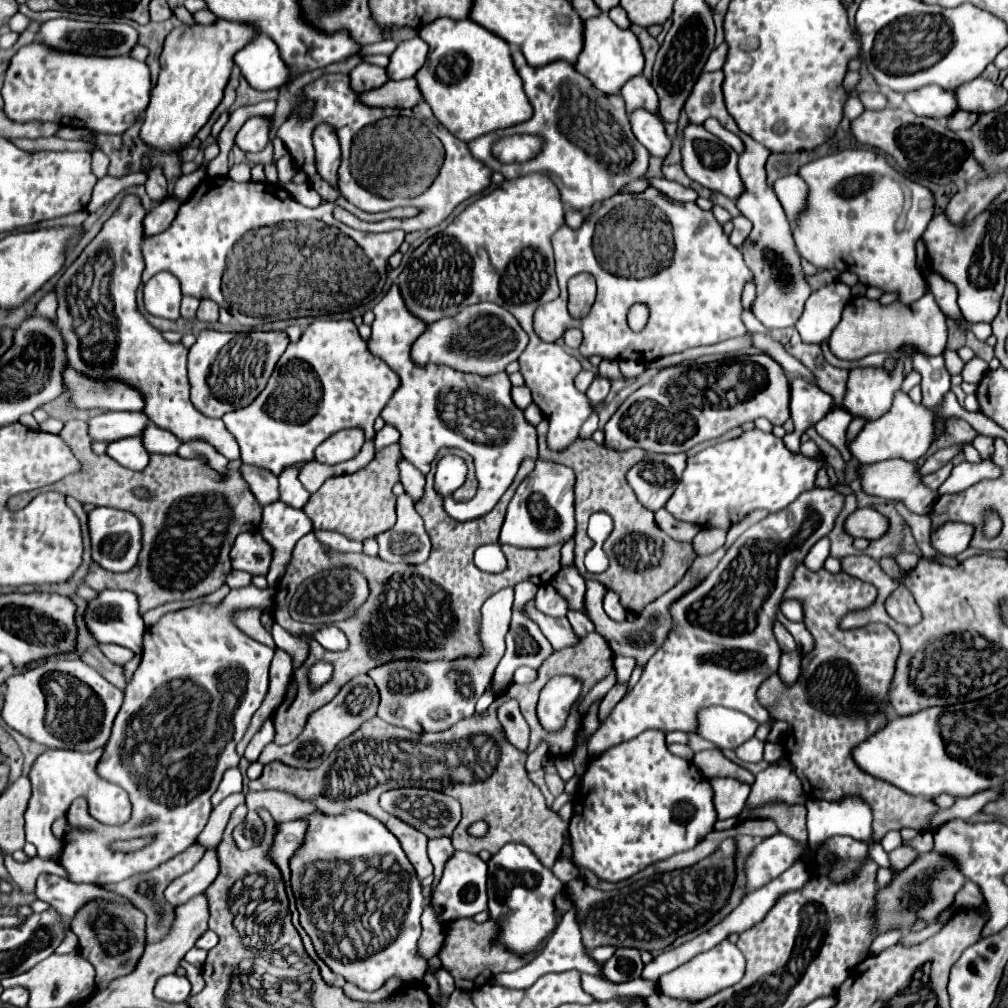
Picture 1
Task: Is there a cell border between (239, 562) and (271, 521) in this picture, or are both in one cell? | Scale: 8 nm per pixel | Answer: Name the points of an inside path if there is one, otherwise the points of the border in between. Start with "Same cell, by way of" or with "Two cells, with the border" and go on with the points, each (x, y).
Two cells, with the border (259, 531), (259, 533), (264, 537), (264, 540), (268, 542), (268, 544), (273, 548), (271, 566), (268, 575), (266, 576)

